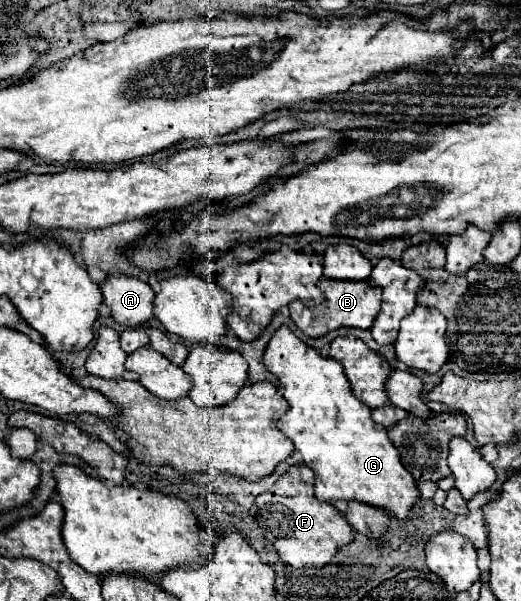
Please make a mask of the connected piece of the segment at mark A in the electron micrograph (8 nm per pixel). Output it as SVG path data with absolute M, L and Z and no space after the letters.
M118 274L106 276L102 282L104 302L112 312L112 318L124 326L138 326L154 318L152 314L152 288L140 278Z

